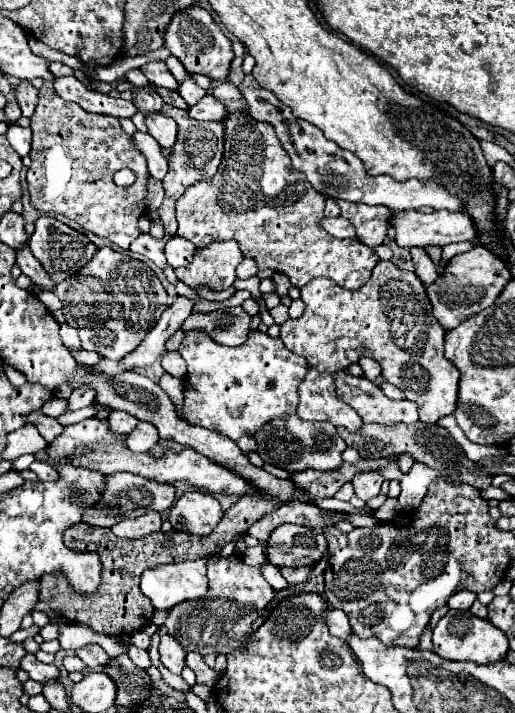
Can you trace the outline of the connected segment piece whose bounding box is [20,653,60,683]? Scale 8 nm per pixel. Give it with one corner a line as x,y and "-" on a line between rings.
30,653
22,659
20,667
22,667
24,671
28,671
30,679
34,679
34,681
38,681
38,683
48,683
48,681
54,681
54,679
60,681
60,671
58,671
56,665
44,665
44,663
40,663
40,661
38,661
34,655
30,655

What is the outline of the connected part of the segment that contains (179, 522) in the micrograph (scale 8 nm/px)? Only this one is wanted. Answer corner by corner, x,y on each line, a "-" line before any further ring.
202,491
182,495
170,509
170,523
178,531
194,535
208,535
222,519
220,503

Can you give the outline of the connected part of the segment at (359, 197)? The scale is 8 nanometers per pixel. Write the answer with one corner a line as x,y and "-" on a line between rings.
244,89
244,97
248,101
250,115
256,121
268,121
274,125
278,139
282,147
288,151
292,159
292,167
306,173
312,187
322,193
324,197
332,199
346,199
354,203
366,203
366,205
386,205
392,211
406,211
406,209
420,209
420,207
432,207
432,209
448,209
448,211
462,211
464,203
458,195
446,191
436,181
396,181
386,175
368,175
364,171
364,165
358,157
354,157
350,151
340,149
334,141
328,141
318,127
314,127
308,121
302,121
292,115
292,111
282,105
270,91
266,89

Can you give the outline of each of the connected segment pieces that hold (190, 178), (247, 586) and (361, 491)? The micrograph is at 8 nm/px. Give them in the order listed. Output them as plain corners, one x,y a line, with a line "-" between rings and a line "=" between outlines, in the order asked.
186,109
182,111
182,119
178,121
178,139
176,139
176,143
168,155
168,167
170,169
168,169
166,177
162,179
162,185
166,189
166,197
158,209
158,215
160,215
168,235
176,235
176,227
178,227
178,221
174,215
176,201
184,195
184,191
190,185
194,185
202,179
214,177
214,173
218,171
218,165
220,165
220,159
222,159
222,147
224,147
222,123
198,123
198,121
188,117
=
230,555
228,559
220,559
218,563
208,565
206,597
194,603
180,603
178,607
168,609
168,619
164,627
184,645
186,651
196,651
200,655
226,655
246,643
250,635
250,625
272,599
274,589
260,575
260,567
248,567
242,563
240,555
=
360,473
352,479
352,485
354,485
354,491
356,491
356,497
360,497
364,503
368,503
370,499
378,497
380,493
380,485
382,485
382,477
378,473

